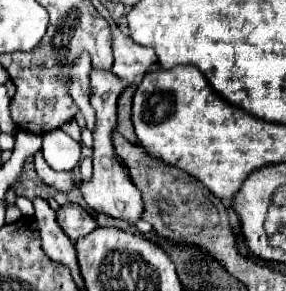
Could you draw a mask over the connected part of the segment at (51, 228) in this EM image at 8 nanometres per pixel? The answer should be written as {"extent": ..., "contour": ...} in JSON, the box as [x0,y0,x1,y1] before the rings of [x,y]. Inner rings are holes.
{"extent":[33,197,79,273],"contour":[[[39,197],[33,199],[33,205],[35,205],[35,219],[39,223],[41,241],[43,241],[41,245],[43,245],[45,255],[49,255],[49,259],[59,261],[65,267],[69,267],[71,273],[79,273],[75,245],[59,227],[59,223],[55,219],[55,211],[49,207],[49,203],[45,199],[39,199]]]}

